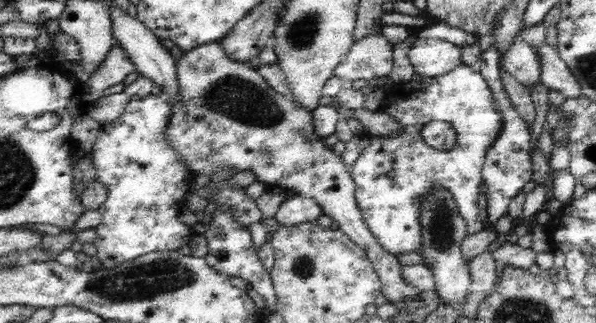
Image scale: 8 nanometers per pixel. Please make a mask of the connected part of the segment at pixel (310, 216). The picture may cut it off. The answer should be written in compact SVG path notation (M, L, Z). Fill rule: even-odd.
M292 194L281 203L274 217L279 224L291 226L303 222L315 223L321 214L324 212L315 199Z

